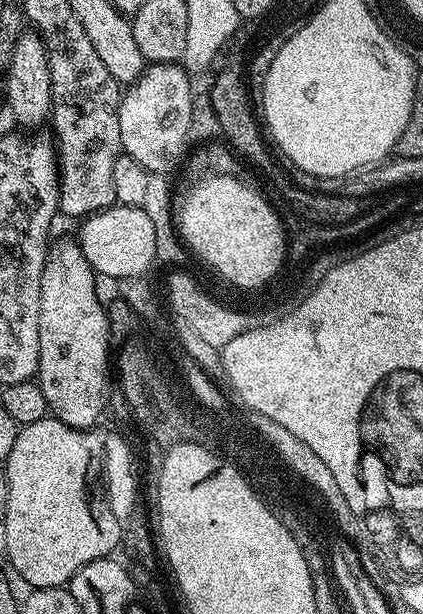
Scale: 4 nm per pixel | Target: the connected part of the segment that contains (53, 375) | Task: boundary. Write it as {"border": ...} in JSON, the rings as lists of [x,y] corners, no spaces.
{"border":[[[60,240],[51,245],[47,262],[43,266],[39,287],[39,370],[36,375],[42,394],[46,397],[49,415],[65,422],[71,428],[84,431],[93,429],[102,414],[106,400],[106,372],[112,327],[108,323],[107,309],[96,294],[96,273],[82,254],[75,240]]]}

